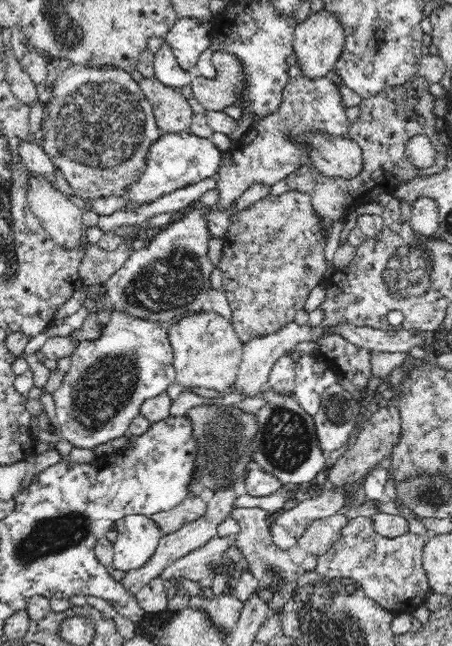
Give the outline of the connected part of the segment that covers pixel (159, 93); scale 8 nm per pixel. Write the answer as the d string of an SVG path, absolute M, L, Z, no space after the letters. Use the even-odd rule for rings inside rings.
M143 77L139 85L152 105L155 122L163 134L189 132L194 114L182 93L162 85L156 77Z

